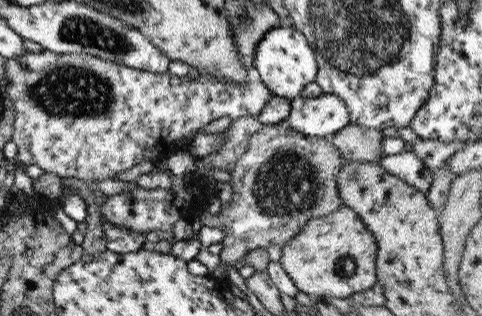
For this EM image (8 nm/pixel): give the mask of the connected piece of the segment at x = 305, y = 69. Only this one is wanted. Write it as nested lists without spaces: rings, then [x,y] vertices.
[[[289,24],[271,29],[259,41],[254,56],[254,68],[273,95],[289,99],[301,96],[302,90],[316,80],[318,73],[318,64],[310,42],[304,34]]]

